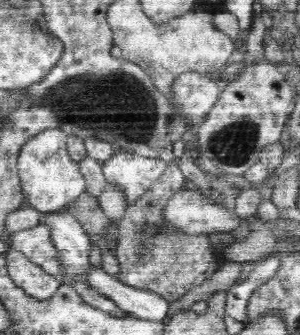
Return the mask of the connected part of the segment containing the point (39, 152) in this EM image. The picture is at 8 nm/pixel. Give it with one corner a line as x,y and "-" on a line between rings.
48,128
23,144
16,169
27,206
46,213
66,210
68,205
85,192
84,175
77,162
71,160
67,142
68,135
61,129

